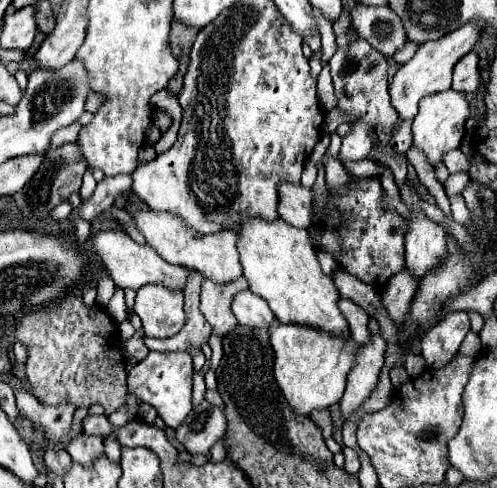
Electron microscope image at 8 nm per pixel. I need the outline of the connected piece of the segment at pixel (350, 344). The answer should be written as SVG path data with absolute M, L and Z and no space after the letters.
M279 324L269 334L273 348L273 376L295 414L309 416L313 410L329 408L341 400L349 368L353 366L353 354L359 348L357 342L297 324Z

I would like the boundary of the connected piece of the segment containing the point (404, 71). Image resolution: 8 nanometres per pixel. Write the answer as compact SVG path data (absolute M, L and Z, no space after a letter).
M465 24L459 30L443 36L441 40L429 42L429 44L421 44L421 48L417 50L417 54L403 64L397 74L393 76L391 84L389 84L389 96L391 96L391 104L393 108L399 112L399 116L403 120L415 118L417 110L419 110L419 100L429 96L429 94L437 94L443 90L451 88L451 76L453 76L453 66L457 64L457 60L461 60L467 52L473 50L473 46L479 40L479 32L477 32L477 24Z

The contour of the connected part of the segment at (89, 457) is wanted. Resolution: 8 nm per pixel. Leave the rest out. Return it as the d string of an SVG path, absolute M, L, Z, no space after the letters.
M81 434L67 446L67 452L71 454L73 462L79 462L83 466L93 466L93 462L103 456L103 440L99 436Z

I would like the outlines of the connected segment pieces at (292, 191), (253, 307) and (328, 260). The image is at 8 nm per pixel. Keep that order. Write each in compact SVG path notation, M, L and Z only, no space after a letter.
M281 184L281 200L279 200L279 212L281 218L295 226L295 228L309 228L311 220L313 220L313 206L311 206L311 190L297 186L293 188L293 184Z
M249 290L239 292L233 298L231 308L239 324L249 326L249 328L271 328L271 324L275 322L275 316L271 308L267 306L267 302Z
M321 250L317 251L317 257L323 272L331 276L338 267L337 262L330 254Z

